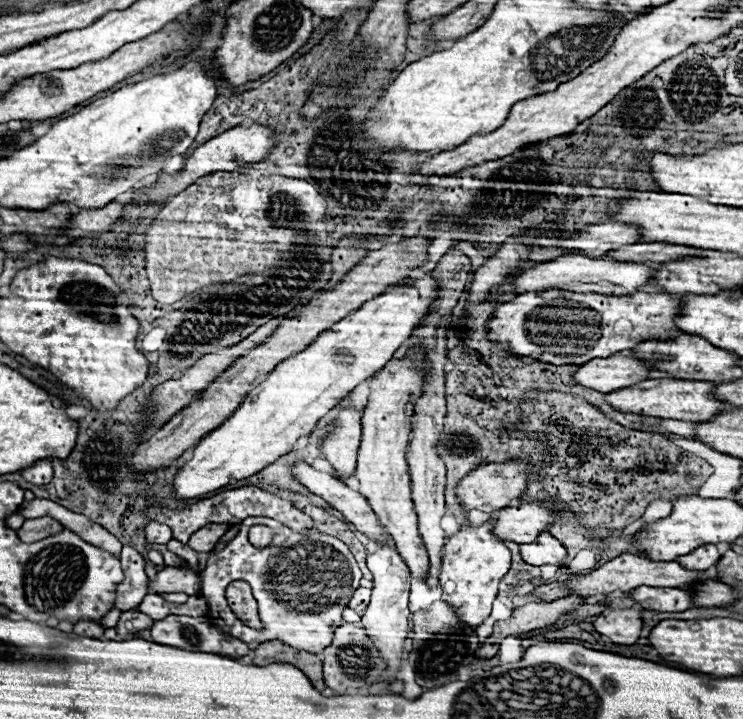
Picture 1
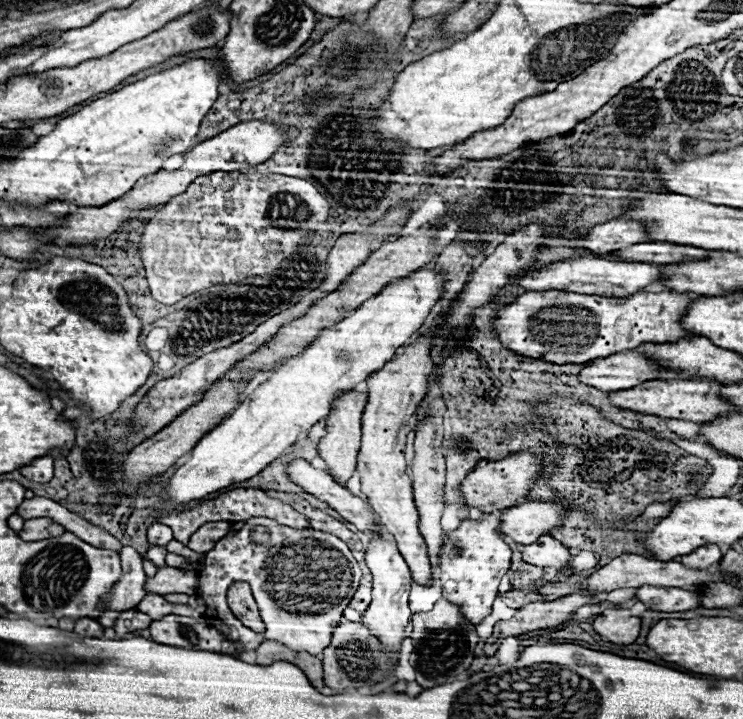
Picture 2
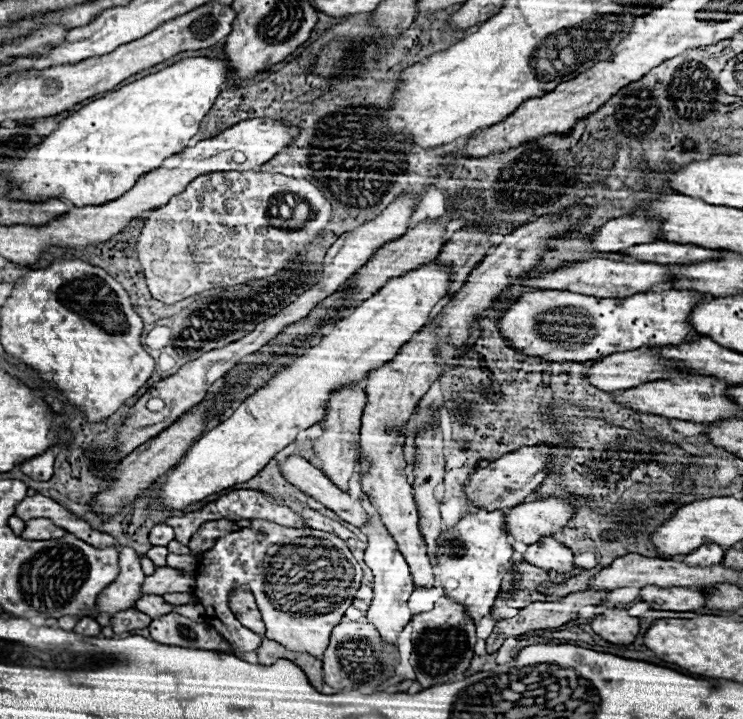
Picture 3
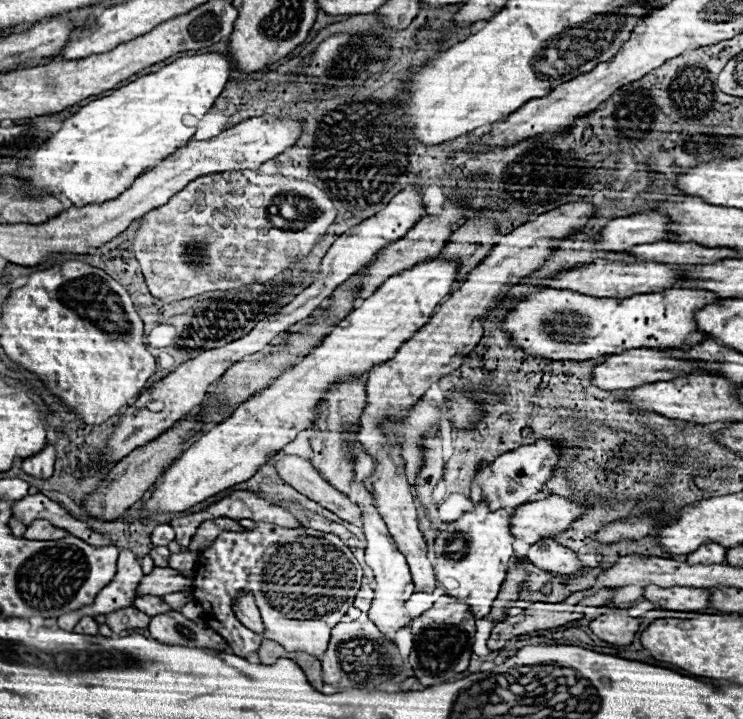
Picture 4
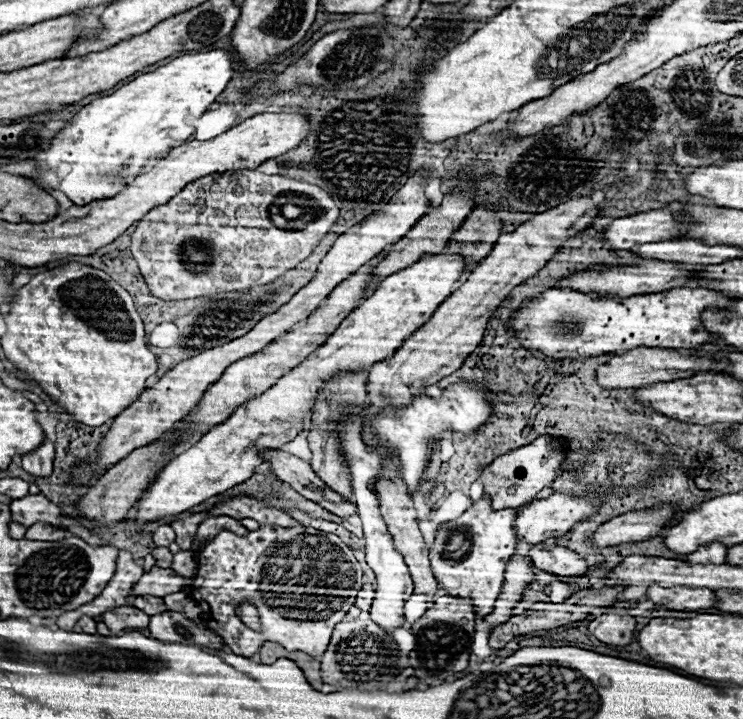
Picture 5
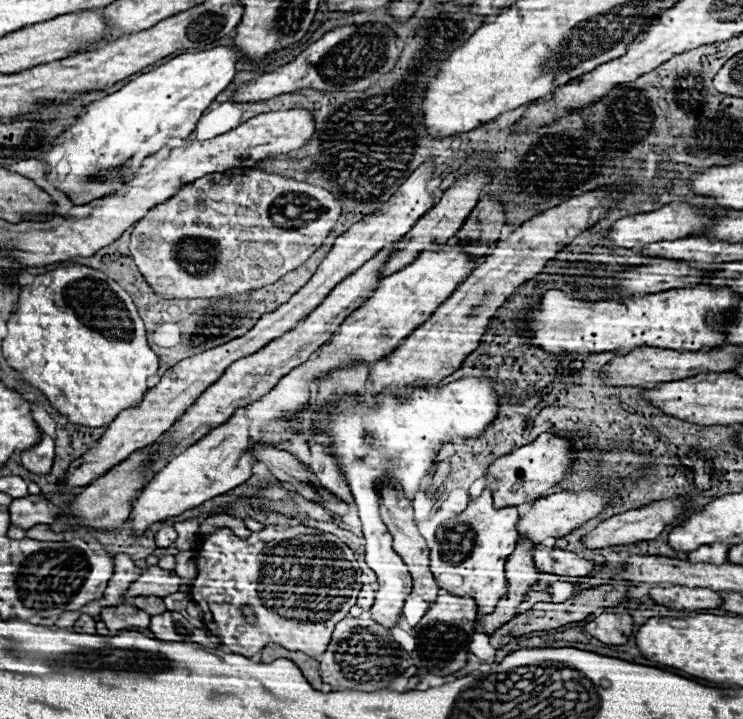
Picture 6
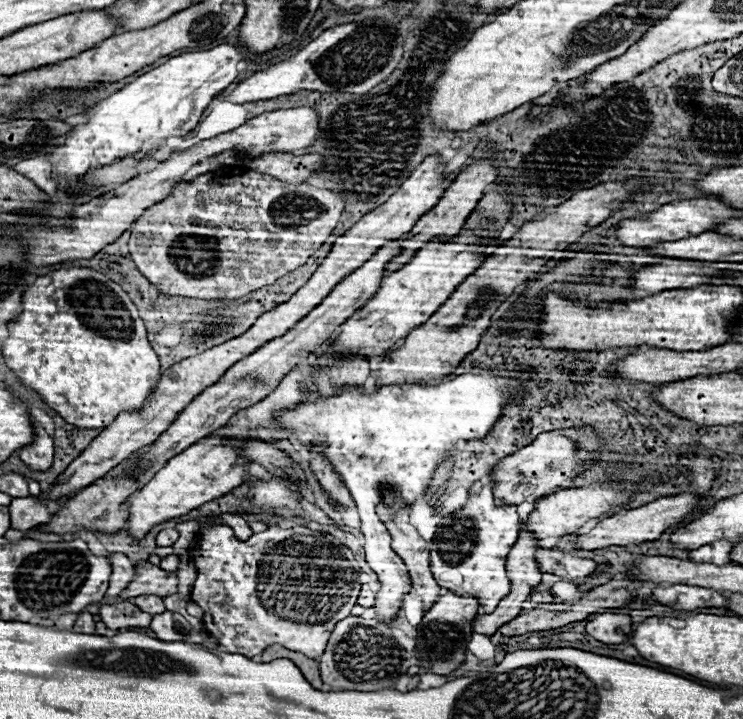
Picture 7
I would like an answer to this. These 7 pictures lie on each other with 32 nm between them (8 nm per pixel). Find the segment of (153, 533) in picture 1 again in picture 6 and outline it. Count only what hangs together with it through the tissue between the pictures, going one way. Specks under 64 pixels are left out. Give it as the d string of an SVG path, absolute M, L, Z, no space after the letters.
M162 528L162 530L156 534L156 544L158 544L160 548L168 548L168 546L174 544L176 538L178 538L178 534L176 534L174 528Z

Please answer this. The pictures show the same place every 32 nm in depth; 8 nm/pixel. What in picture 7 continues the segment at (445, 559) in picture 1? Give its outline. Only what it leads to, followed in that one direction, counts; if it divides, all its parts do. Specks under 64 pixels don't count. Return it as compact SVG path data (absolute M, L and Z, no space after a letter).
M492 482L484 484L478 494L468 494L466 506L456 512L456 564L440 564L440 524L434 534L436 554L430 554L432 572L440 586L480 600L480 614L492 612L494 606L510 590L506 574L506 558L518 540L518 512L516 506L496 506Z

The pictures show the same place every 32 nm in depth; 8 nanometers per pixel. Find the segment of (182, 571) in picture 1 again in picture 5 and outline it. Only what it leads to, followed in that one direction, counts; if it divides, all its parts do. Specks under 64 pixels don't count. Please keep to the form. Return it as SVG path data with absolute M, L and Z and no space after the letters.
M152 566L148 572L142 574L142 578L132 586L132 596L166 596L172 592L180 592L182 586L190 586L192 580L178 576L170 568L158 568Z

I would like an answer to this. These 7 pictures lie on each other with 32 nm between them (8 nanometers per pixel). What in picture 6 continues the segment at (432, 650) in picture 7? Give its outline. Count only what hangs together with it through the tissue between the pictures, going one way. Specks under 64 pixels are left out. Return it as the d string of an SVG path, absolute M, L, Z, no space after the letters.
M444 594L438 596L438 600L432 604L432 608L424 614L420 624L416 626L416 652L418 658L414 658L414 666L418 666L420 674L436 674L436 676L450 676L456 670L460 670L466 664L468 656L468 642L472 640L474 634L474 620L476 620L476 604L474 598L464 598L464 596L454 596L454 594Z

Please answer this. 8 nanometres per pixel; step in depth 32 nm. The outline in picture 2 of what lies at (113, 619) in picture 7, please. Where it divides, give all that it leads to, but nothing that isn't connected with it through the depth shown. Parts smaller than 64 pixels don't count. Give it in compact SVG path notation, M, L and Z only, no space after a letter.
M132 608L132 610L124 610L124 612L118 614L118 618L116 618L116 622L114 622L114 630L116 630L118 636L122 636L122 634L126 634L126 632L144 630L144 628L150 626L150 622L152 622L150 616L146 616L146 614L142 614L142 612L138 612L136 608Z

